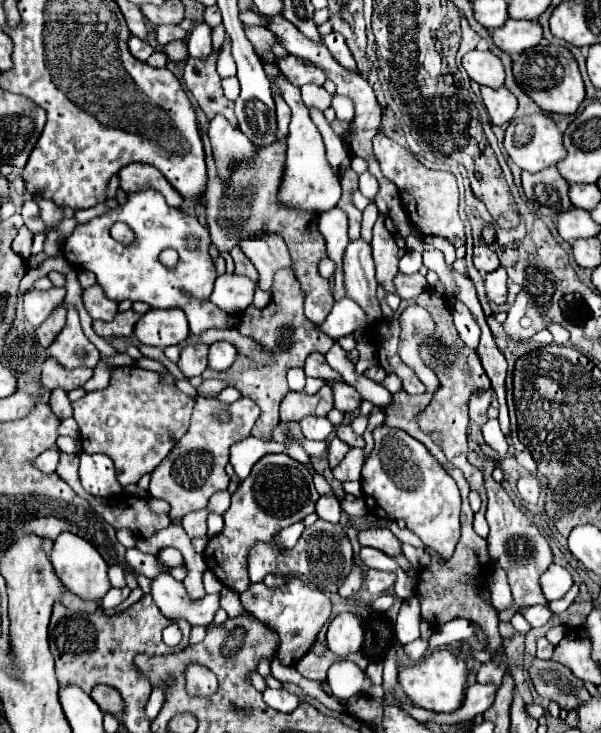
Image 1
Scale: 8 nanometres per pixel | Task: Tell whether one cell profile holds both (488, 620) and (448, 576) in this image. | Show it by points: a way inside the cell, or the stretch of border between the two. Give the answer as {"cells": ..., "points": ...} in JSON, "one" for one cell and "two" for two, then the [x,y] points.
{"cells":"one","points":[[489,617]]}

